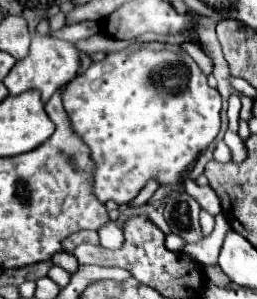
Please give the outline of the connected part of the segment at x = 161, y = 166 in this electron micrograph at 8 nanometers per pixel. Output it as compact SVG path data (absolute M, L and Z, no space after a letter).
M161 43L133 45L123 51L109 53L103 61L93 63L87 71L67 83L67 89L63 91L63 107L75 135L79 135L91 151L93 195L101 203L115 201L117 205L125 205L149 179L155 179L161 187L177 183L183 185L207 213L221 213L221 203L215 191L211 191L211 187L199 187L185 175L189 163L203 155L221 127L221 95L217 89L207 85L207 75L187 53L177 47L163 47Z

